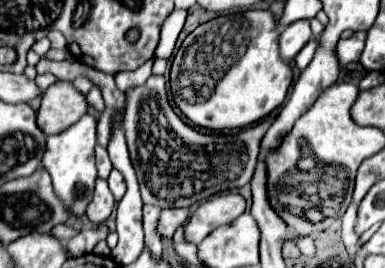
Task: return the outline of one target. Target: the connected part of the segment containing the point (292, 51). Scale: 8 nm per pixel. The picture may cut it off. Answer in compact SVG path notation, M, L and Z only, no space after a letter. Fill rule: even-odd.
M295 21L291 23L283 33L281 33L281 39L279 39L279 45L281 45L281 57L291 63L293 57L305 47L305 43L311 39L311 27L309 27L309 21Z

